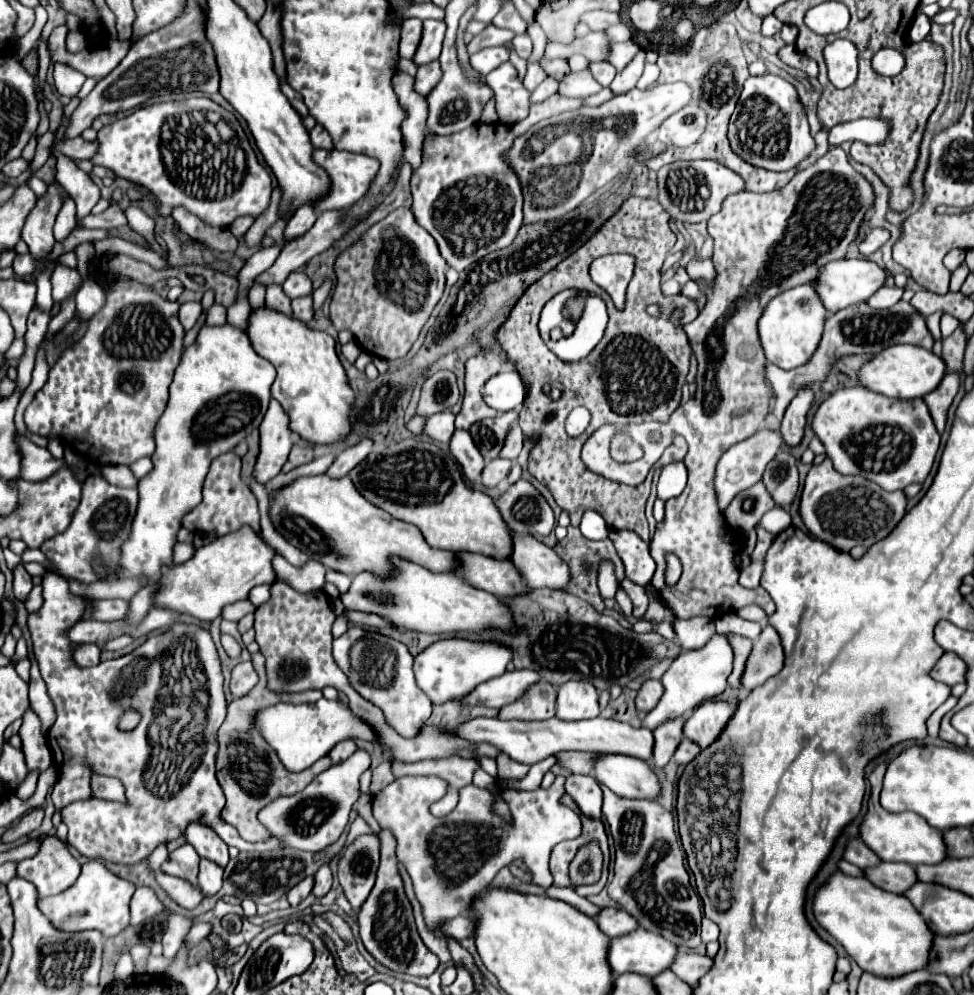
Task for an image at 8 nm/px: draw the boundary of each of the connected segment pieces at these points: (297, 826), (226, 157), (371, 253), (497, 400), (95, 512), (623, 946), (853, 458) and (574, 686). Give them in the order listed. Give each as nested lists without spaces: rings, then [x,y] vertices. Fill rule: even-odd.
[[[356,750],[356,754],[352,754],[352,758],[346,762],[330,766],[326,772],[318,774],[302,792],[296,792],[294,796],[280,796],[266,804],[258,812],[258,820],[264,824],[264,828],[270,830],[282,848],[306,852],[324,850],[340,838],[344,826],[348,824],[348,814],[360,794],[358,778],[368,766],[370,756],[364,750]]]
[[[201,92],[171,93],[166,99],[147,103],[130,116],[100,128],[98,144],[98,152],[90,162],[108,166],[120,178],[146,190],[160,218],[170,218],[172,210],[182,206],[214,228],[228,228],[240,216],[258,218],[270,204],[270,172],[258,162],[256,152],[236,116],[232,112],[224,112],[224,108]],[[184,112],[202,112],[206,116],[208,128],[204,136],[190,136],[188,132],[180,134],[178,128],[172,130],[172,122],[178,124]],[[168,130],[172,130],[170,142]],[[222,166],[224,186],[220,182]]]
[[[396,208],[384,220],[374,224],[356,244],[342,250],[334,262],[338,284],[330,300],[330,320],[334,328],[348,330],[358,340],[358,346],[372,356],[394,360],[404,358],[416,342],[422,326],[430,318],[434,306],[444,292],[446,262],[440,256],[438,244],[428,230],[424,230],[412,212],[412,208]]]
[[[514,368],[502,370],[496,376],[492,376],[482,390],[484,402],[498,412],[518,410],[524,402],[524,396],[526,396],[526,386]]]
[[[102,474],[90,476],[82,484],[82,502],[72,518],[72,524],[54,538],[44,542],[44,548],[40,548],[48,560],[52,560],[54,568],[66,576],[74,578],[78,582],[96,582],[100,576],[92,570],[92,558],[102,556],[106,562],[116,562],[118,548],[128,538],[128,530],[136,512],[138,492],[136,488],[118,488],[110,484]]]
[[[644,928],[626,934],[624,938],[610,940],[610,964],[614,974],[638,972],[654,978],[670,970],[678,954],[678,948],[660,934],[652,934]]]
[[[864,386],[830,394],[818,406],[812,428],[840,474],[860,474],[888,492],[904,490],[908,484],[922,484],[940,446],[940,434],[924,400],[888,398]]]
[[[566,682],[558,690],[556,718],[560,720],[588,720],[600,714],[598,694],[588,682]]]

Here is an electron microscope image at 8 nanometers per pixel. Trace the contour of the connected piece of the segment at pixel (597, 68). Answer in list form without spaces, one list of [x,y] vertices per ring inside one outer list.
[[[590,62],[588,70],[592,72],[594,80],[600,82],[602,86],[610,86],[610,82],[616,76],[616,68],[612,64],[608,64],[608,62]]]

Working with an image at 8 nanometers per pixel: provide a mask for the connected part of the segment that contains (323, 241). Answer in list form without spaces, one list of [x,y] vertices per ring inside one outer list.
[[[336,210],[322,212],[320,218],[316,220],[316,224],[306,234],[292,238],[284,244],[276,262],[268,270],[264,270],[254,280],[254,284],[262,284],[262,286],[278,284],[280,286],[292,270],[304,266],[312,256],[330,248],[334,244],[334,240],[342,238],[354,226],[354,222],[344,224],[344,226],[338,224],[338,216],[340,216],[340,212],[336,212]]]

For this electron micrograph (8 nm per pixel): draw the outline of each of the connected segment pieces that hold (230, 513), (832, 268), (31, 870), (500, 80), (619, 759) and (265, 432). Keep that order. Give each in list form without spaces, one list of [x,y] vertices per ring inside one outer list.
[[[226,452],[220,454],[214,462],[212,462],[212,472],[208,472],[206,482],[204,482],[204,498],[202,502],[184,516],[182,526],[192,530],[192,532],[216,532],[218,536],[230,534],[234,530],[238,530],[242,524],[250,524],[256,530],[260,528],[258,522],[258,502],[256,496],[252,494],[250,486],[242,482],[240,476],[240,456],[234,452]]]
[[[836,260],[830,262],[828,266],[824,266],[824,270],[820,272],[818,278],[818,290],[820,290],[820,298],[824,298],[824,306],[830,314],[836,314],[852,304],[860,304],[866,302],[874,292],[878,292],[882,286],[886,284],[886,270],[880,268],[878,264],[870,262],[870,260]]]
[[[56,836],[44,838],[34,858],[18,862],[16,876],[32,882],[38,898],[48,898],[70,888],[80,876],[80,862]]]
[[[512,62],[500,64],[486,76],[486,84],[496,94],[496,110],[500,122],[520,122],[530,110],[530,92],[520,84]]]
[[[606,754],[596,762],[594,776],[622,798],[656,800],[662,794],[662,784],[656,772],[652,772],[648,762],[640,758]]]
[[[272,400],[260,424],[260,454],[252,474],[256,482],[266,484],[270,478],[274,478],[280,472],[292,448],[290,436],[292,432],[288,428],[286,412],[276,400]]]

